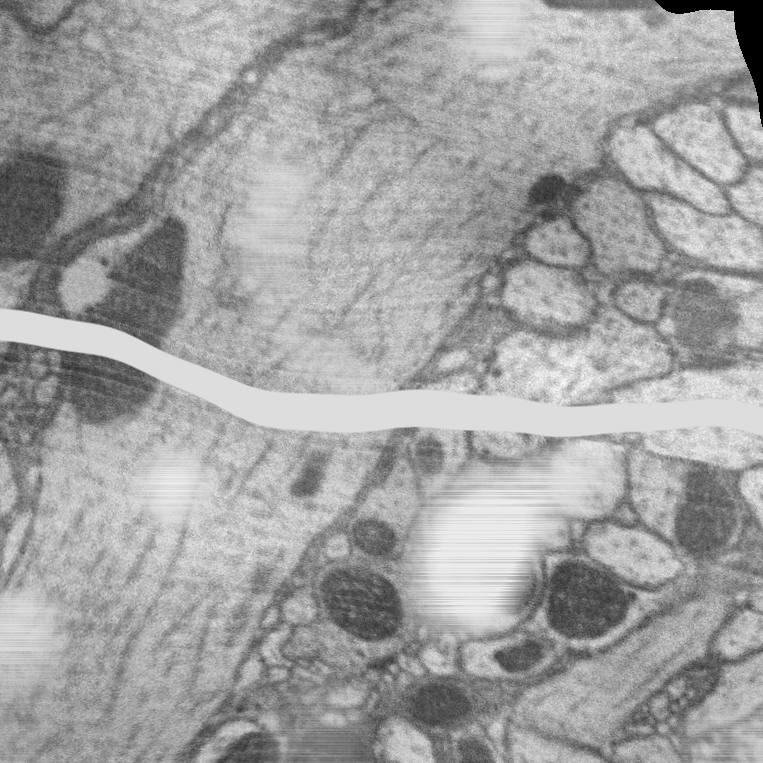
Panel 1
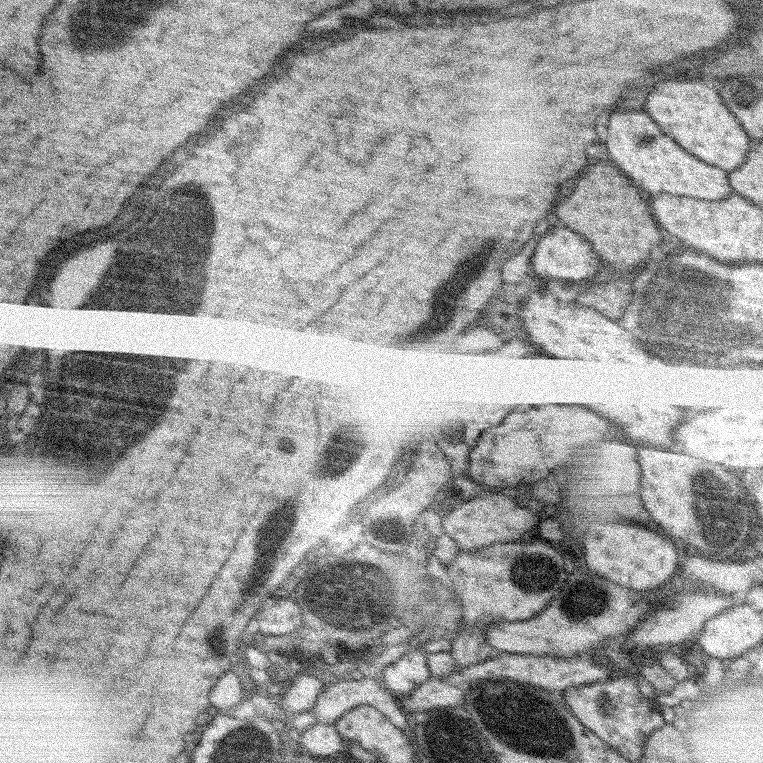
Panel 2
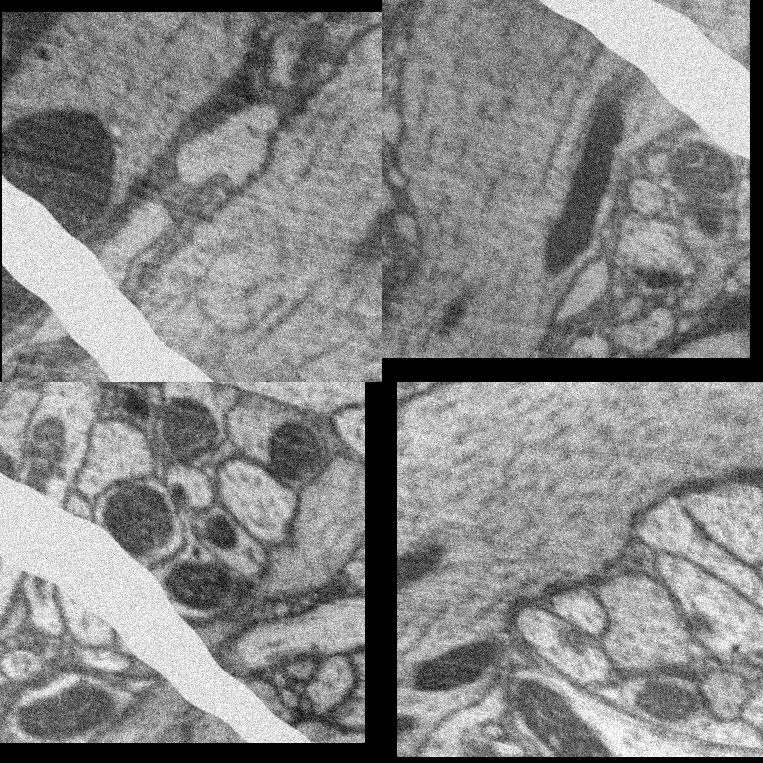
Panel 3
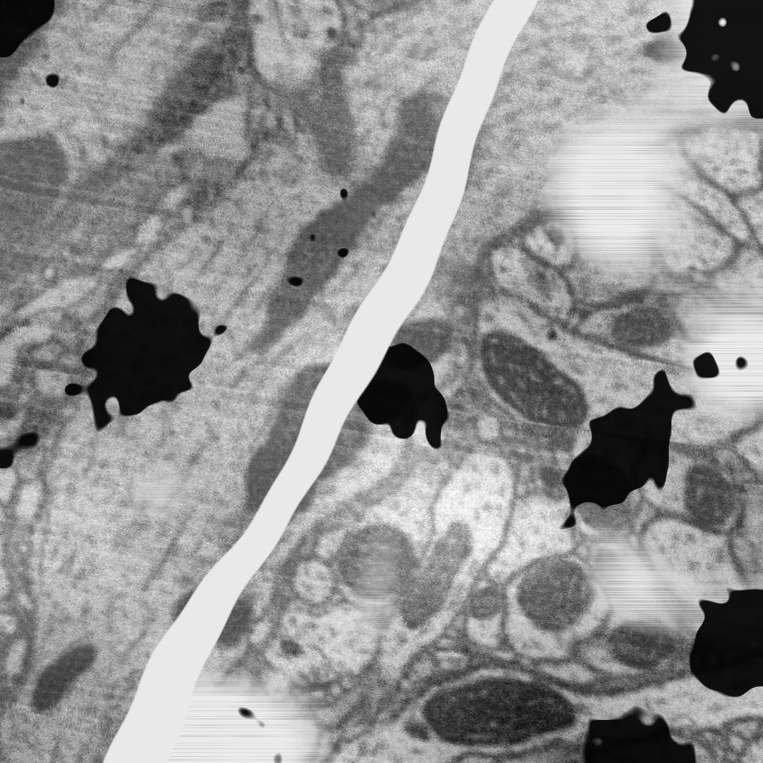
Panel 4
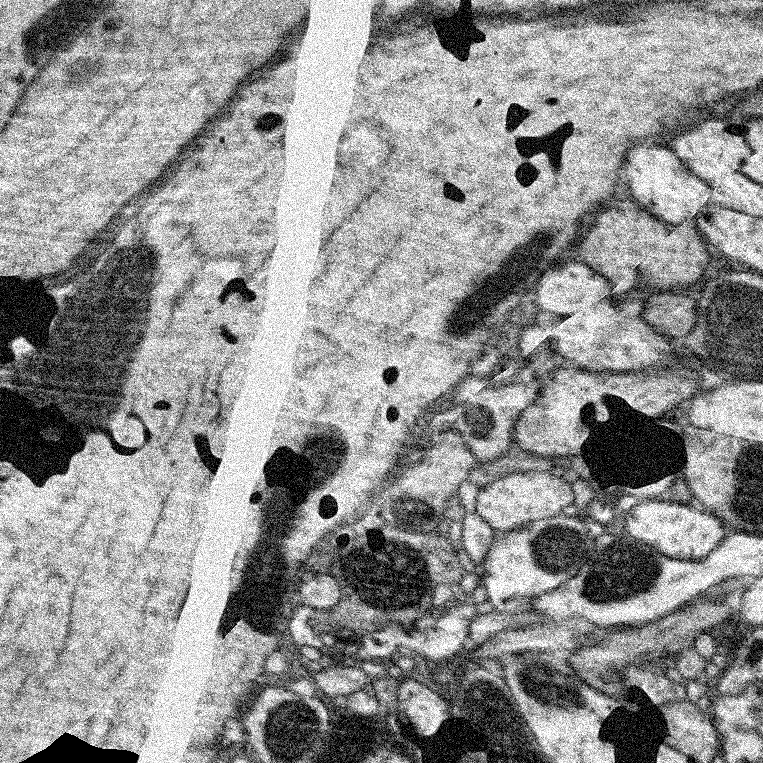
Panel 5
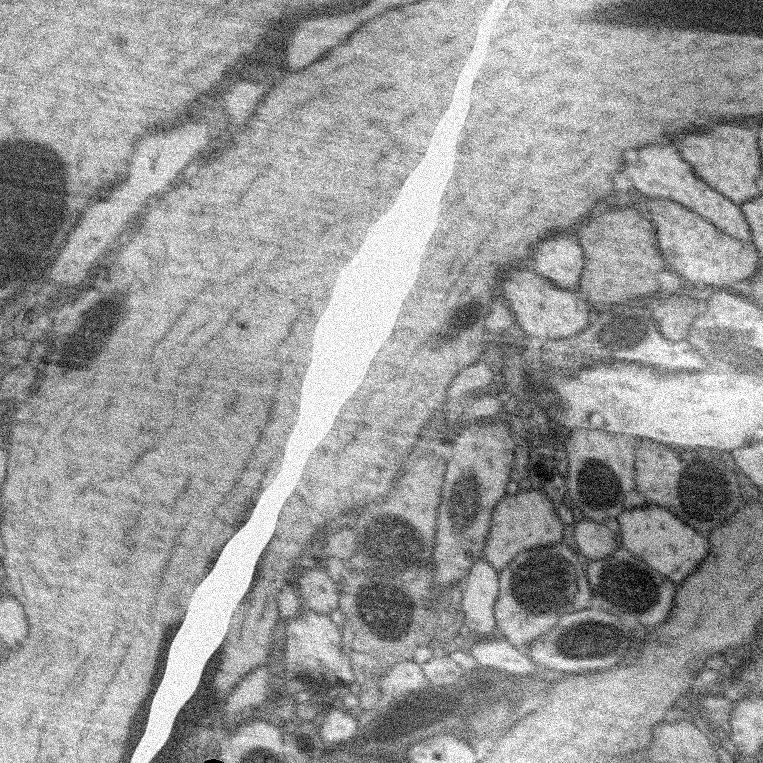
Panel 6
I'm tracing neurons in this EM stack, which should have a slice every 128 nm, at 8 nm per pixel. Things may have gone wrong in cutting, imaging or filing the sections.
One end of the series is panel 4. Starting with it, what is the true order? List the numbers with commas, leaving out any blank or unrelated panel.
4, 3, 6, 1, 5, 2

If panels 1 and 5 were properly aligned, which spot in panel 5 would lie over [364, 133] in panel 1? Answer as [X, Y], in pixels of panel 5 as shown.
[364, 158]

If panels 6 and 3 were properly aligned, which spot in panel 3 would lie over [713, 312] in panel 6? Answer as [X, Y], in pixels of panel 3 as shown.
[750, 689]

